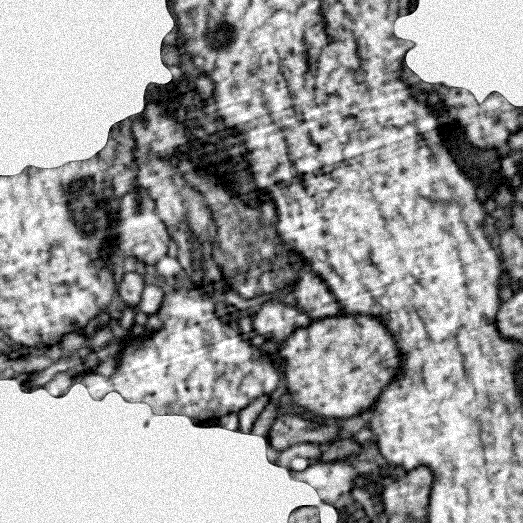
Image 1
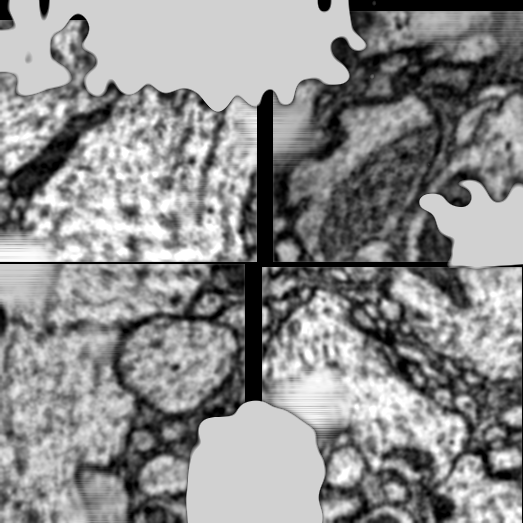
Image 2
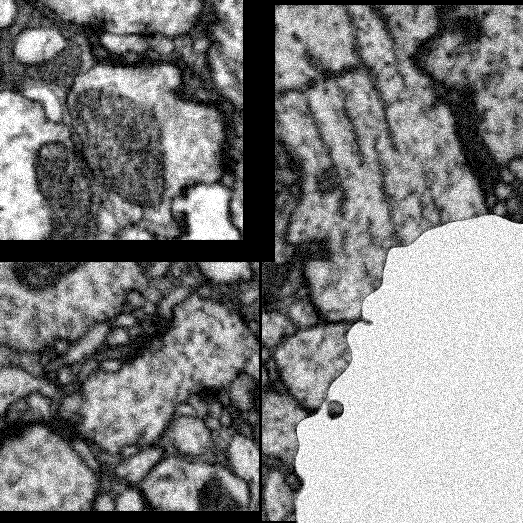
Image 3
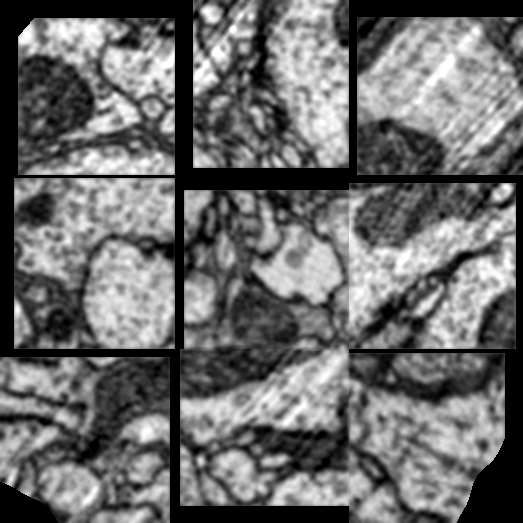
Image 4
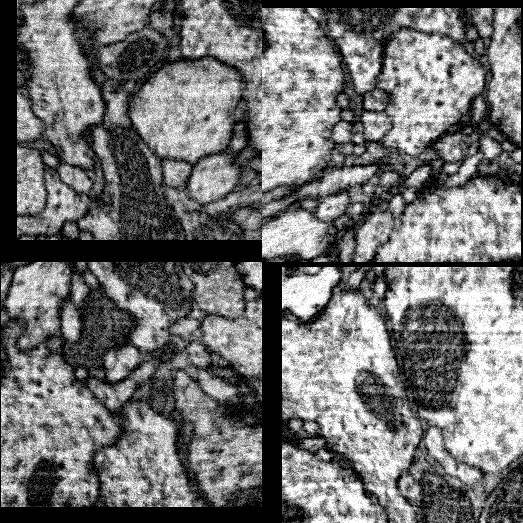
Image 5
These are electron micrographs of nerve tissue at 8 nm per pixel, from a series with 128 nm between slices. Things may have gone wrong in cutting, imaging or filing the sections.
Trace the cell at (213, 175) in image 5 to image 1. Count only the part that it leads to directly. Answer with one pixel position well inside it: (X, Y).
(276, 321)

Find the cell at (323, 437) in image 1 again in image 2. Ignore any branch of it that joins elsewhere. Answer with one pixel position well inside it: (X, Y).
(169, 431)

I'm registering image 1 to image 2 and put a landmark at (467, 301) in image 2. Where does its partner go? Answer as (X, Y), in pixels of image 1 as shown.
(63, 278)

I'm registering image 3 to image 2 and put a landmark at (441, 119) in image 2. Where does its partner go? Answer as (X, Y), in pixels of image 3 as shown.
(81, 96)

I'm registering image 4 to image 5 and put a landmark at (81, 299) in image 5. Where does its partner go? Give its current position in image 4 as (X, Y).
(274, 431)

